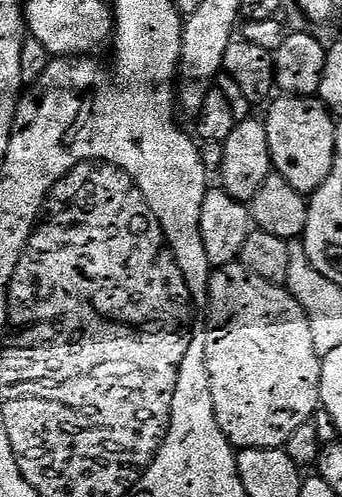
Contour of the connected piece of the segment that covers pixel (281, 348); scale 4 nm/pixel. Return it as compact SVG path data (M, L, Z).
M242 262L224 263L216 266L211 272L211 285L209 288L209 304L211 312L207 315L207 323L211 328L207 331L207 344L201 347L201 354L207 359L209 369L209 381L211 382L211 392L213 393L213 409L217 417L217 425L221 425L221 433L231 442L231 446L236 449L246 449L248 447L273 447L282 448L293 437L293 432L305 425L320 410L319 386L321 385L321 351L315 348L315 338L317 332L313 326L313 320L307 314L307 308L300 303L294 294L286 291L286 286L271 283L265 277L256 275L250 267Z

